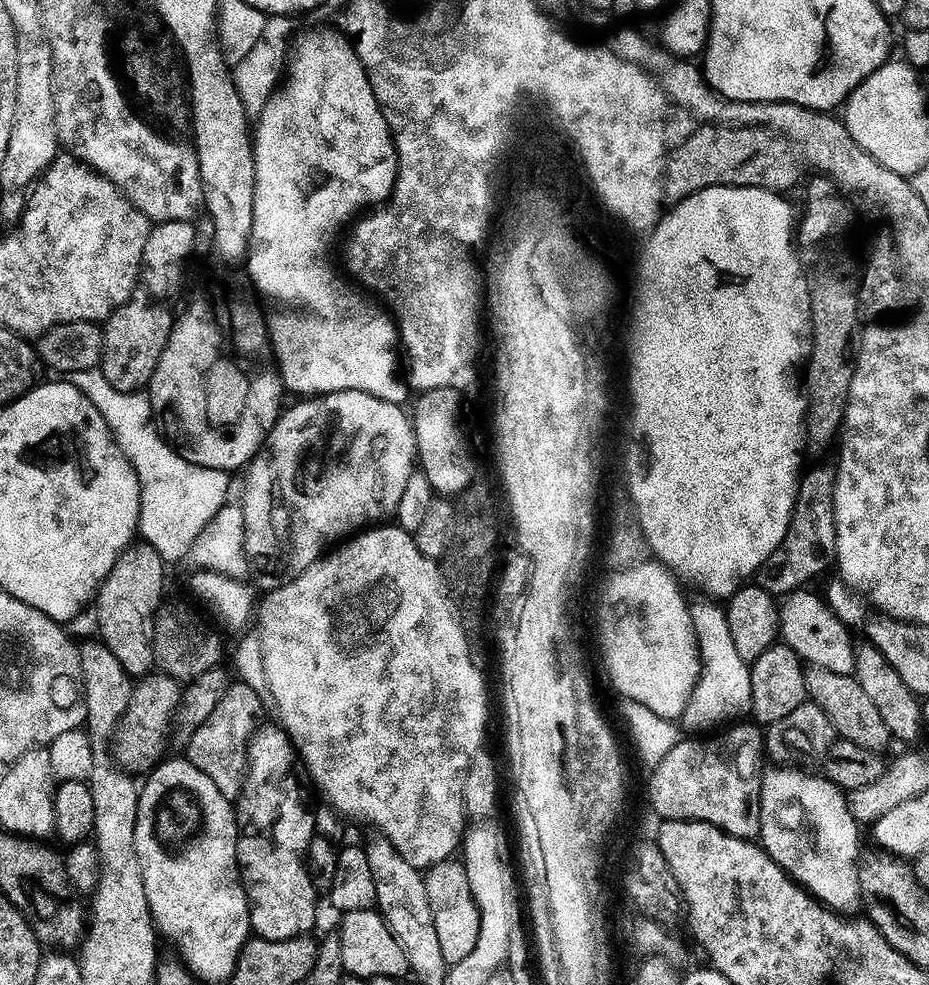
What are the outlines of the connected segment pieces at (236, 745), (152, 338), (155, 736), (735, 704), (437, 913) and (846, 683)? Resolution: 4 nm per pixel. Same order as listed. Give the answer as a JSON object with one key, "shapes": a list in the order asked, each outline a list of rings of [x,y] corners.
{"shapes":[[[[239,682],[229,683],[221,696],[221,700],[213,706],[213,712],[194,732],[186,749],[186,759],[227,798],[235,801],[240,795],[242,779],[242,749],[247,741],[248,733],[257,723],[256,715],[260,712],[261,693],[257,689]]],[[[148,294],[140,295],[132,295],[122,307],[111,312],[102,324],[104,337],[98,367],[106,382],[123,392],[143,389],[152,379],[174,323],[174,316],[164,309],[167,307],[159,299]]],[[[159,670],[149,671],[148,675],[133,687],[128,705],[120,715],[120,720],[117,721],[110,737],[110,745],[112,744],[110,756],[115,767],[121,772],[144,774],[156,767],[162,756],[160,747],[165,747],[171,715],[179,704],[181,691],[179,681]]],[[[710,604],[710,607],[696,612],[692,617],[692,626],[696,634],[698,649],[698,671],[696,685],[690,690],[688,700],[684,704],[682,723],[693,728],[693,733],[704,734],[715,724],[728,720],[731,716],[740,716],[749,711],[749,661],[738,658],[738,650],[734,650],[734,638],[730,638],[728,629],[728,613],[723,607]]],[[[459,859],[439,860],[423,869],[422,892],[428,903],[427,919],[430,921],[430,938],[435,953],[442,963],[454,965],[465,959],[480,944],[480,913],[467,886],[463,863]]],[[[808,666],[804,669],[804,686],[807,699],[824,711],[837,737],[847,738],[850,742],[869,750],[877,750],[876,748],[884,748],[890,744],[886,722],[882,722],[882,714],[878,714],[874,702],[870,702],[862,686],[858,686],[855,675],[843,676],[834,670]]]]}

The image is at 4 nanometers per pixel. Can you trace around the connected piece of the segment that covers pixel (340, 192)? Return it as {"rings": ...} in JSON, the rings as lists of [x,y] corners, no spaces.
{"rings":[[[308,28],[296,41],[293,39],[292,53],[287,53],[286,68],[288,73],[283,73],[282,79],[273,87],[272,95],[268,97],[260,115],[254,124],[254,143],[252,157],[254,158],[254,210],[252,211],[252,238],[250,241],[250,261],[254,280],[258,287],[276,303],[276,325],[270,328],[270,348],[276,351],[280,359],[278,371],[283,383],[292,386],[296,394],[323,394],[334,392],[342,388],[357,388],[360,392],[369,392],[390,402],[403,405],[410,388],[407,383],[400,381],[396,373],[396,340],[398,341],[398,328],[393,317],[383,307],[375,308],[364,296],[359,296],[342,277],[336,273],[332,265],[332,235],[336,228],[340,228],[348,219],[351,221],[367,204],[376,204],[387,201],[392,194],[392,187],[396,184],[396,141],[384,117],[384,111],[376,100],[372,84],[368,80],[366,70],[358,58],[351,40],[343,31],[335,32],[332,28]]]}

